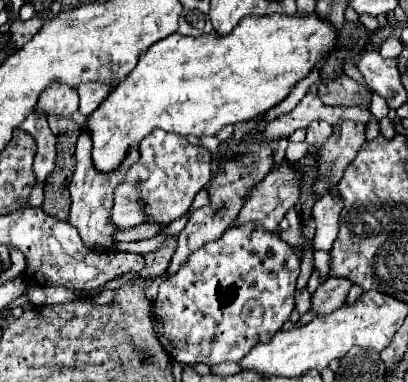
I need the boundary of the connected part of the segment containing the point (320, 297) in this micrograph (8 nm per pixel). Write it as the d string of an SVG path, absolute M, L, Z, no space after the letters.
M329 277L323 285L319 285L315 295L311 297L311 309L317 311L317 315L331 313L331 311L339 309L347 301L351 285L353 285L351 279Z

